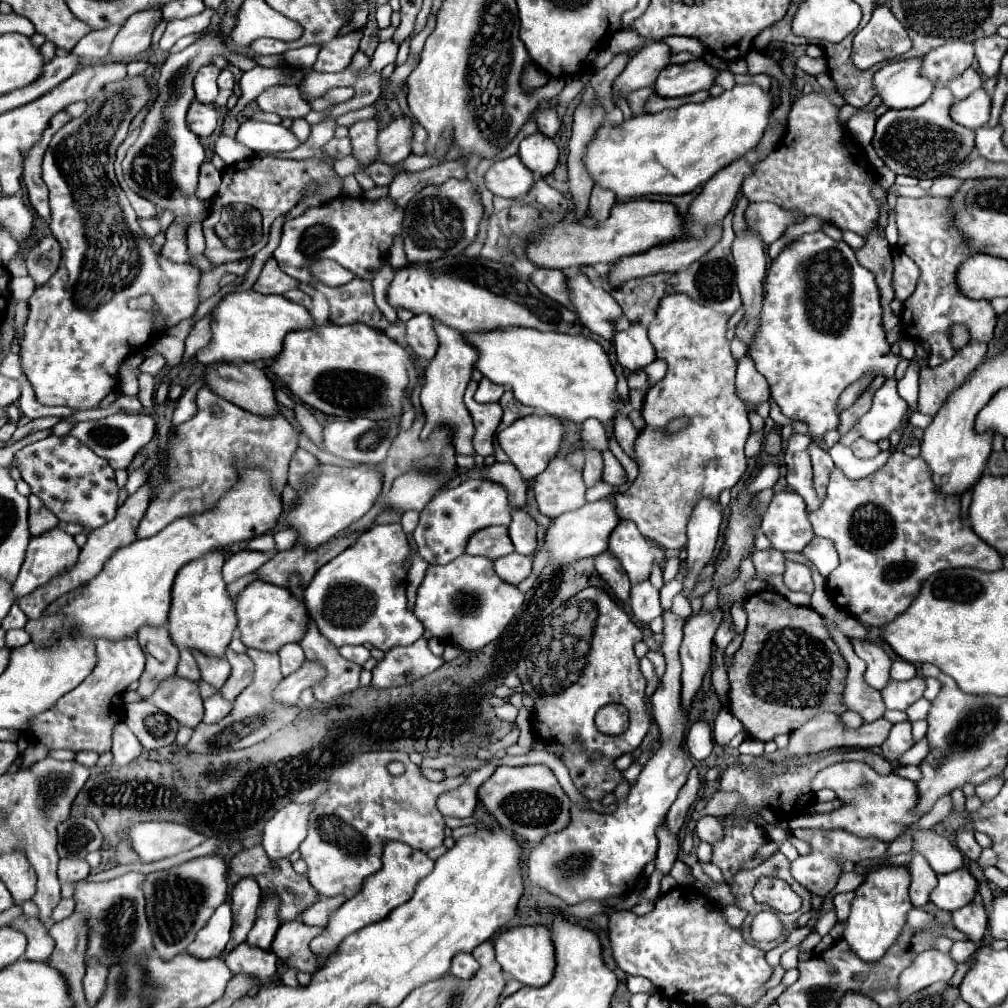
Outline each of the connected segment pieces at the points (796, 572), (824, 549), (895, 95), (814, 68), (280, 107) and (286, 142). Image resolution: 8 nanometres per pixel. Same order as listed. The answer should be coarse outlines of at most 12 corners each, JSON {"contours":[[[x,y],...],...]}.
{"contours":[[[788,562],[784,582],[794,592],[814,592],[812,570]],[[818,536],[802,550],[824,578],[838,566],[830,540]],[[924,56],[876,72],[888,108],[916,108],[936,84],[920,76]],[[802,56],[796,62],[810,76],[828,74],[824,58]],[[274,86],[256,98],[264,112],[304,118],[312,106],[298,86]],[[240,124],[236,140],[254,152],[272,154],[302,142],[282,124]]]}

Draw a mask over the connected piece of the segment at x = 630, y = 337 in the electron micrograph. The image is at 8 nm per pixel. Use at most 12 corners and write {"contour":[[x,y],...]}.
{"contour":[[638,322],[618,332],[618,364],[628,372],[656,360],[646,328]]}

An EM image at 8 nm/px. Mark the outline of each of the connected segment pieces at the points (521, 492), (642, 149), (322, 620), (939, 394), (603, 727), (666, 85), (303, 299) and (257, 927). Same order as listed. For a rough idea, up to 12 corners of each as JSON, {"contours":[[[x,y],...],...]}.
{"contours":[[[494,462],[484,478],[502,484],[514,508],[526,508],[526,480],[514,464]],[[736,84],[602,124],[584,164],[618,198],[688,194],[756,150],[774,94]],[[372,526],[304,592],[336,648],[408,646],[410,546]],[[986,342],[920,370],[918,412],[934,416],[982,364]],[[608,704],[596,712],[596,726],[604,734],[628,728],[628,710]],[[702,60],[666,66],[654,92],[676,98],[708,90],[716,70]],[[302,290],[284,294],[288,300],[312,308],[312,298]],[[272,896],[258,910],[248,944],[270,950],[280,928]]]}

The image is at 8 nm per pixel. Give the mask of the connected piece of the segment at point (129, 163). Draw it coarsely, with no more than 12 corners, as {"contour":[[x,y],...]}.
{"contour":[[220,34],[168,56],[122,162],[136,194],[196,222],[204,160],[186,126],[194,76],[228,56]]}

